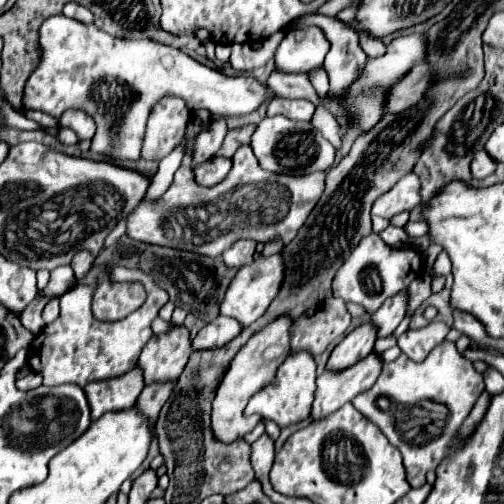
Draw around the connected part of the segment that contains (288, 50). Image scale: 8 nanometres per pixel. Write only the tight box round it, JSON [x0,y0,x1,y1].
[276,26,330,72]

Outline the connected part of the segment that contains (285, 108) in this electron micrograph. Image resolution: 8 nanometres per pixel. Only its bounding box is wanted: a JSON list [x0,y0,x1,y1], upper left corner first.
[268,98,316,122]

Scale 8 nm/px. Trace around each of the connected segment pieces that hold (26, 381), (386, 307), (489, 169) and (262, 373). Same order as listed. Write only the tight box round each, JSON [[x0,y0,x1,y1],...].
[[16,372,42,390],[372,292,408,338],[470,150,496,180],[210,316,292,442]]

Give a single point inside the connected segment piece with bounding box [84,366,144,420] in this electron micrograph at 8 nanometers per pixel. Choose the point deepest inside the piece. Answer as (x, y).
(119, 393)

